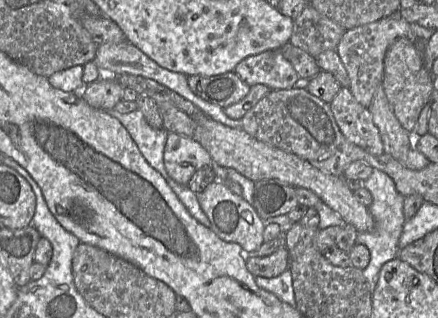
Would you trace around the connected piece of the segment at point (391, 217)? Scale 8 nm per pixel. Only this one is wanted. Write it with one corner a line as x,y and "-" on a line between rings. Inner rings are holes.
373,169
369,178
363,181
363,187
372,195
372,203
368,209
375,221
375,228
371,232
358,232
356,243
365,245
370,252
370,262
362,270
362,273
367,280
369,290
373,293
382,266
386,262
398,257
398,241
406,221
403,213
405,197
396,190
393,179
378,169

